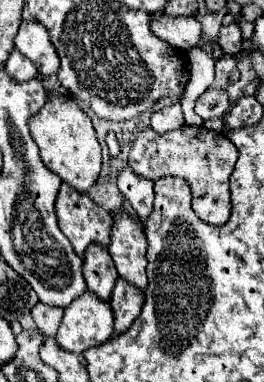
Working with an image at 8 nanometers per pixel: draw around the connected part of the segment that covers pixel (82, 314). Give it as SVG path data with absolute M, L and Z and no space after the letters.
M84 292L64 310L64 318L56 332L56 344L66 352L82 354L92 346L104 344L114 332L114 316L110 304L96 300L92 292Z

